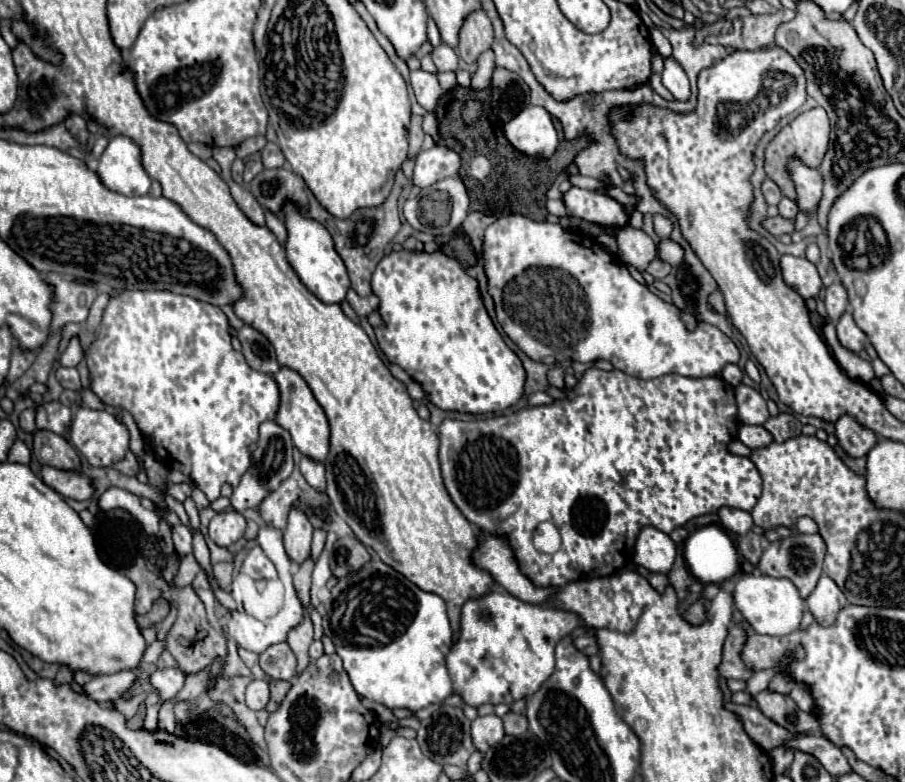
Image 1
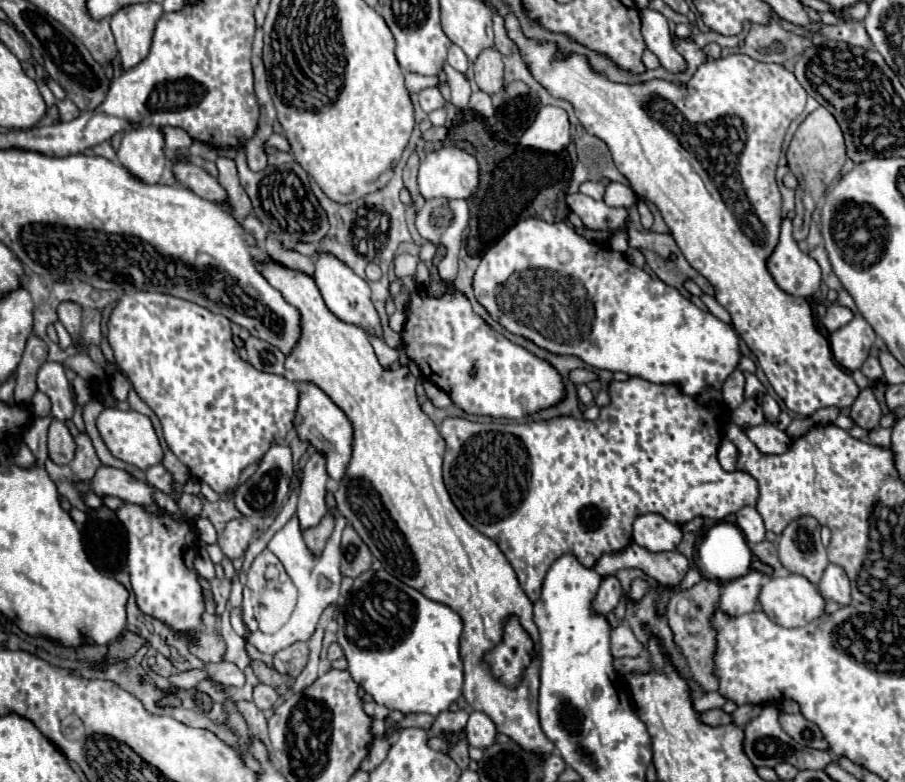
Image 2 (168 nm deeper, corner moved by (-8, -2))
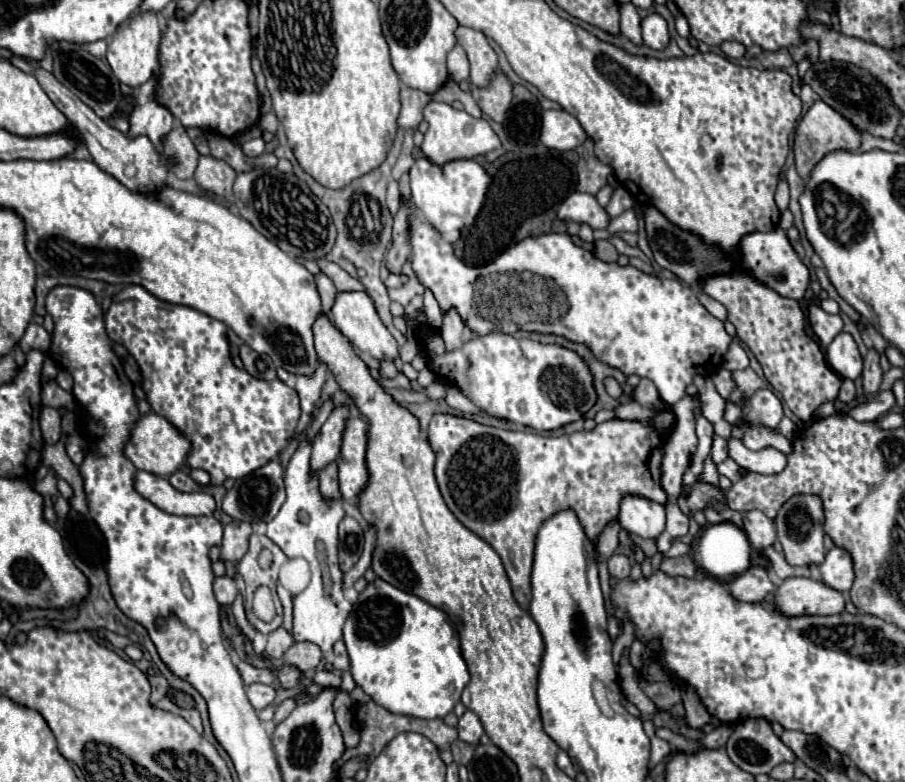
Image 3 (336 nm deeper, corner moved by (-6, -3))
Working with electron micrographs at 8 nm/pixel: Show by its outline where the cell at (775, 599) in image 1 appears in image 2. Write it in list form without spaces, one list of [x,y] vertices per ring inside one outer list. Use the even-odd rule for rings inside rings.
[[[785,568],[779,569],[779,571],[776,569],[773,572],[771,580],[765,586],[761,586],[759,604],[761,604],[761,610],[779,626],[785,626],[785,628],[805,626],[823,614],[825,600],[821,598],[817,588],[805,576],[789,573]]]

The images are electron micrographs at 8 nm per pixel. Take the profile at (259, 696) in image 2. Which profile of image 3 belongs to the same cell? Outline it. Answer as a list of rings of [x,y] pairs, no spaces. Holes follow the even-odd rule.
[[[253,683],[247,687],[247,697],[251,701],[251,705],[261,711],[265,709],[267,705],[273,703],[275,699],[275,689],[271,685],[265,685],[265,683]]]

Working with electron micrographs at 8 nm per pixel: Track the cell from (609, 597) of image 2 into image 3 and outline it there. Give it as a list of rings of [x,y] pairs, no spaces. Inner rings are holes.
[[[615,553],[615,555],[609,559],[609,573],[611,573],[613,579],[623,579],[623,577],[627,577],[627,575],[631,573],[631,561],[629,561],[629,557]]]

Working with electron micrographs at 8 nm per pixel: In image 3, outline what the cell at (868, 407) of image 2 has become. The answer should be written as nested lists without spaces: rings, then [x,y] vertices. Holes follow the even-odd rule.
[[[869,349],[869,353],[865,355],[865,367],[863,367],[863,389],[867,393],[877,393],[879,385],[881,385],[881,365],[879,365],[879,353],[875,349]]]

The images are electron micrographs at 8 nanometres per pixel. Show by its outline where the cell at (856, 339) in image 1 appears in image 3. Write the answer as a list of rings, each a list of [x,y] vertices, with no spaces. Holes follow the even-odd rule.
[[[839,333],[833,343],[825,349],[825,359],[829,367],[843,379],[857,379],[863,371],[863,359],[849,333]]]

